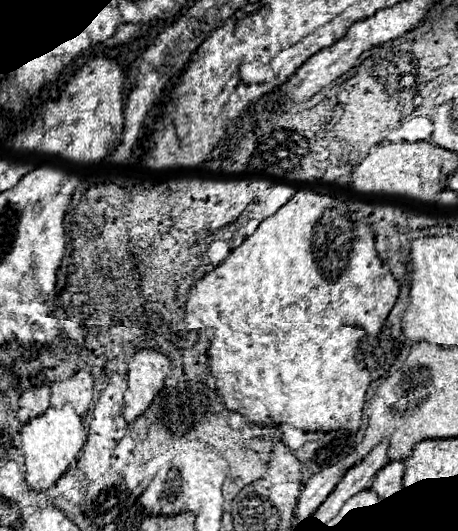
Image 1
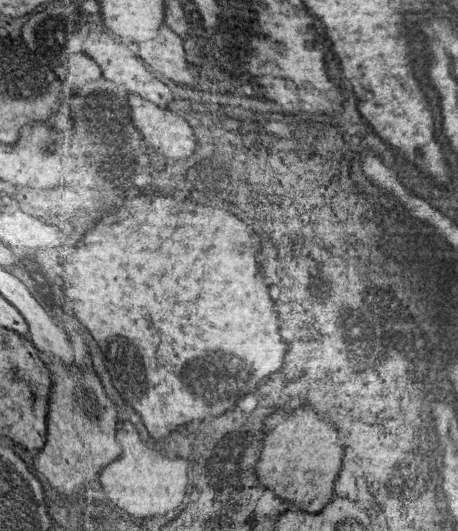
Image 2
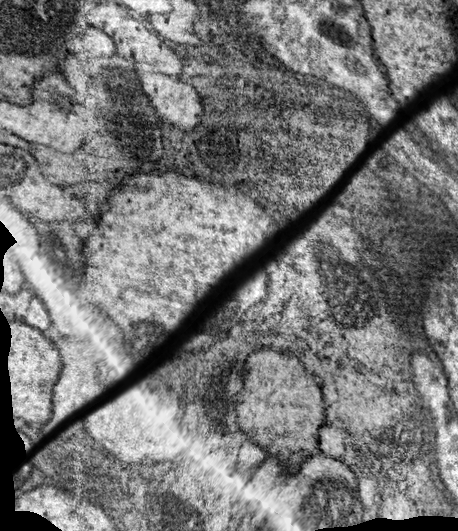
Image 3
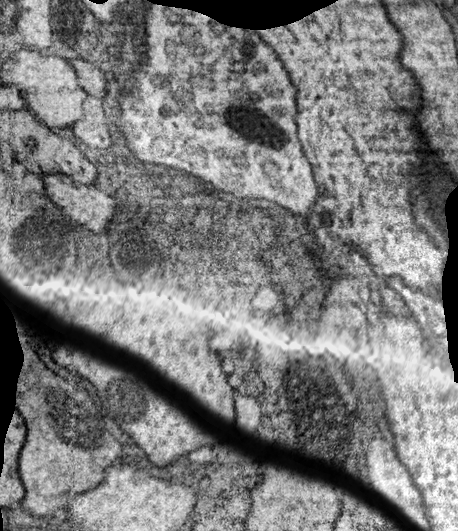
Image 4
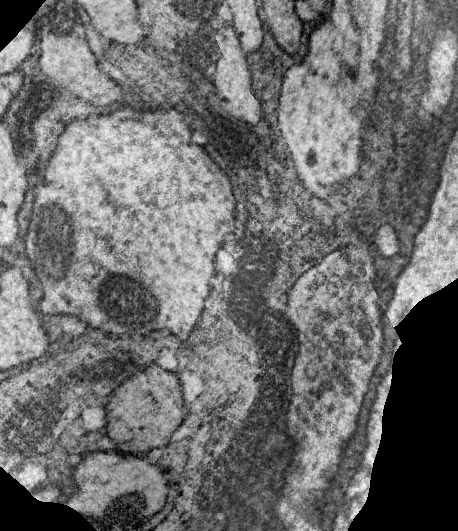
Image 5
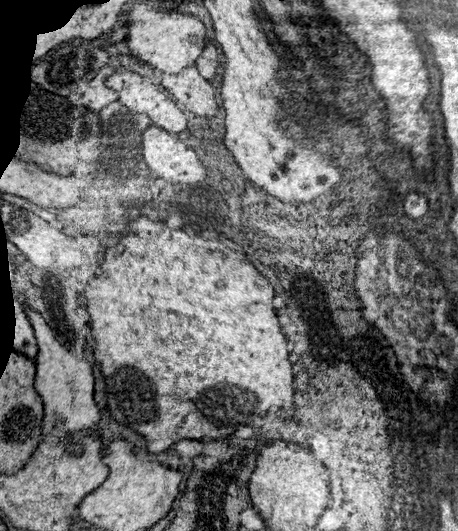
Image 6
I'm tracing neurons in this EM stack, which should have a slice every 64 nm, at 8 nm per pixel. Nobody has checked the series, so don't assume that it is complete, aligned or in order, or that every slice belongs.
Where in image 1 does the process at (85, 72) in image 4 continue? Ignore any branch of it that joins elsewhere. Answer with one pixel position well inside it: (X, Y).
(34, 400)

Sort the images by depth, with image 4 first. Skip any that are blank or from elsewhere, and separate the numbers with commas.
4, 1, 3, 2, 6, 5

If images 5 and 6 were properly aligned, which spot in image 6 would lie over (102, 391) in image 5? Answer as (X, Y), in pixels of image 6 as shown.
(245, 486)

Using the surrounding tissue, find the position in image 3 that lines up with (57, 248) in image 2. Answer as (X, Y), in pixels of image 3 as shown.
(82, 219)

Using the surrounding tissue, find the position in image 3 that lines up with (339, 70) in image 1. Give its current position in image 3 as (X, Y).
(421, 397)

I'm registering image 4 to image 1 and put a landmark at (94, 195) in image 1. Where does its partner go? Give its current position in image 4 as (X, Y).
(280, 224)

